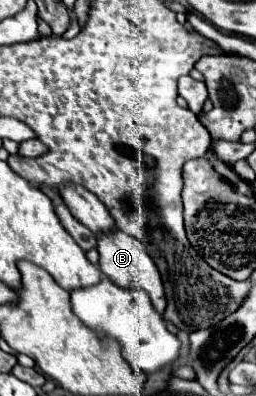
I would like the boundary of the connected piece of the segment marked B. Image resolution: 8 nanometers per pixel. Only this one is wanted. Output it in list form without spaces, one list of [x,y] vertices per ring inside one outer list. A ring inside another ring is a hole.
[[[111,230],[109,234],[97,234],[97,252],[99,252],[101,272],[107,278],[111,278],[117,286],[123,286],[123,288],[143,288],[149,294],[153,308],[159,314],[165,312],[165,294],[163,294],[159,270],[155,266],[155,262],[151,260],[151,256],[147,254],[145,246],[137,238],[121,232],[121,230]]]

